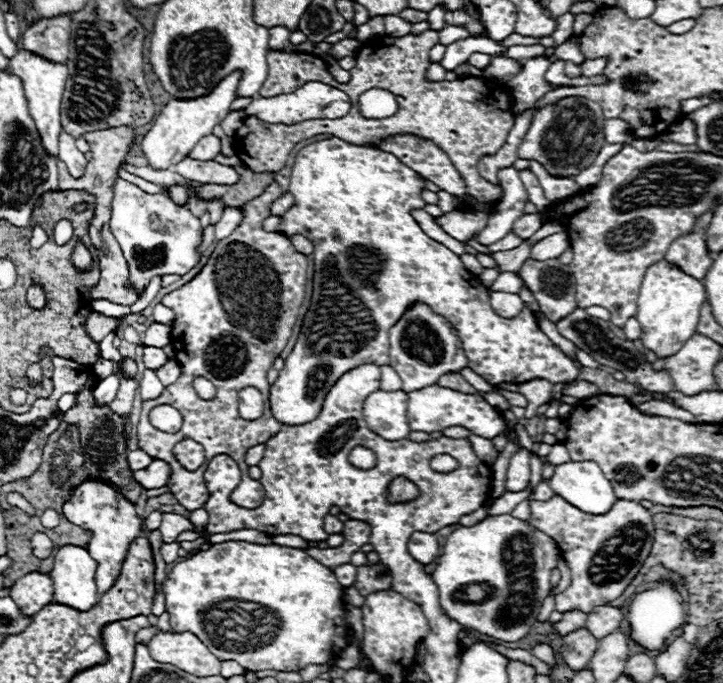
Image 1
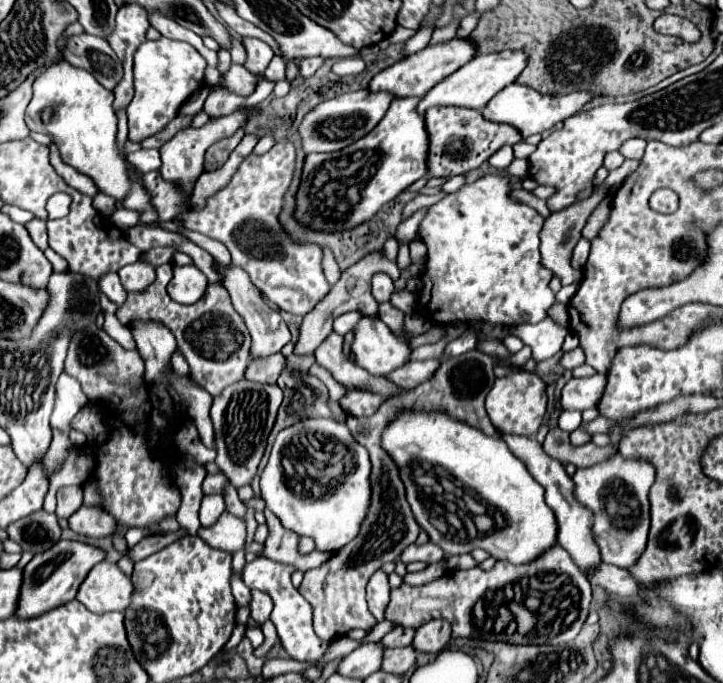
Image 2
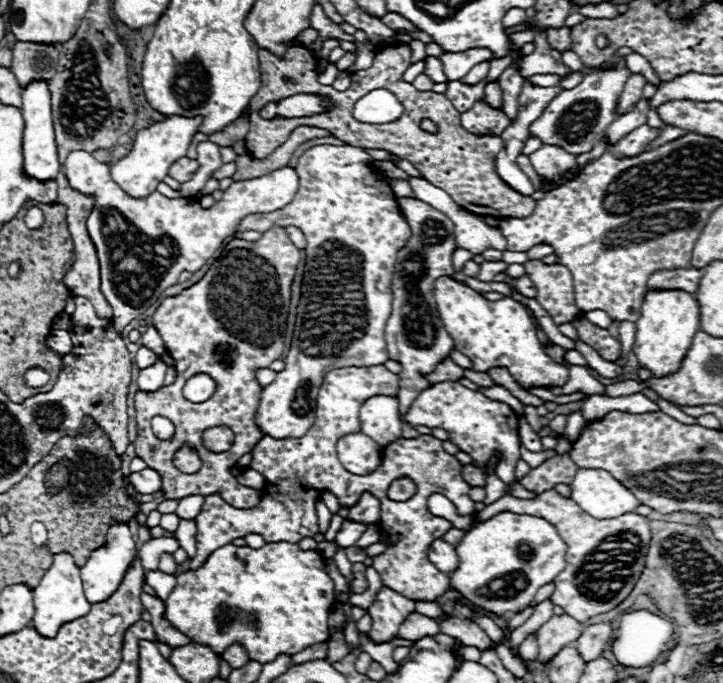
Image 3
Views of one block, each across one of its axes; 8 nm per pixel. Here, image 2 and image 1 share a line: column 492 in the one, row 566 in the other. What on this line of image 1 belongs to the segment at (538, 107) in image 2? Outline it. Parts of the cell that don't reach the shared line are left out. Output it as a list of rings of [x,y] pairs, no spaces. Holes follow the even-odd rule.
[[[82,482],[72,492],[72,498],[62,508],[62,514],[72,524],[78,524],[78,526],[92,532],[88,552],[92,554],[92,558],[98,564],[96,578],[94,578],[98,594],[104,594],[116,582],[116,578],[120,574],[120,568],[122,568],[122,562],[126,558],[128,546],[132,544],[134,538],[138,538],[142,534],[140,532],[142,520],[136,514],[136,506],[130,504],[128,500],[124,500],[122,494],[118,494],[112,486],[108,486],[104,482]]]

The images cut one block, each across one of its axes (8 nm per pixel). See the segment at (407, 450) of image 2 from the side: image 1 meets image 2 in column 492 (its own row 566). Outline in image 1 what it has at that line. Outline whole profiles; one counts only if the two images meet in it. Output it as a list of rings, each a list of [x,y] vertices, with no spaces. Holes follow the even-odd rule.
[[[500,514],[474,526],[454,530],[446,540],[432,578],[440,590],[440,602],[448,616],[464,628],[476,630],[484,636],[516,642],[528,634],[530,626],[536,622],[536,612],[542,600],[552,590],[550,572],[558,566],[558,556],[558,544],[548,534],[512,514]],[[468,584],[488,584],[494,588],[494,594],[482,604],[454,598],[456,590]]]

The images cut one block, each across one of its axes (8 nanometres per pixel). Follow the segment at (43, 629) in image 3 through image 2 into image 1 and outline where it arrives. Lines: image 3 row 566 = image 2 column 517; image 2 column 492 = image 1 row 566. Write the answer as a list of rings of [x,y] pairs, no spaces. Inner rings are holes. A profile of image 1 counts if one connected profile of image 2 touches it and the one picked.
[[[66,544],[54,556],[54,568],[50,578],[54,582],[54,602],[72,606],[86,612],[98,602],[98,590],[94,584],[96,562],[86,548]]]

